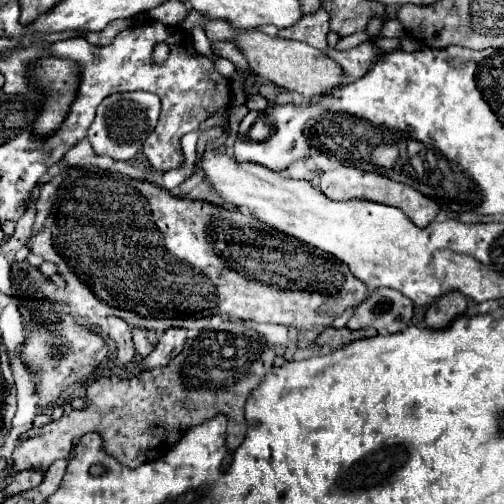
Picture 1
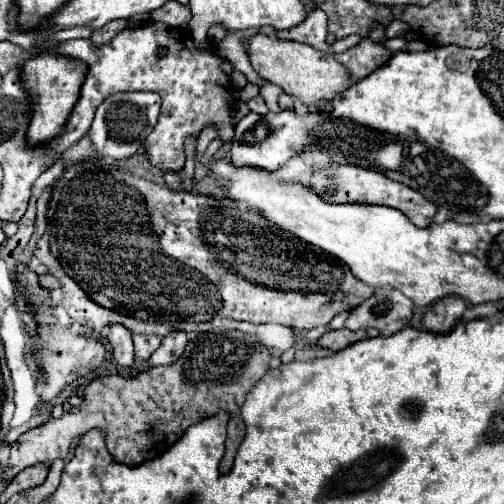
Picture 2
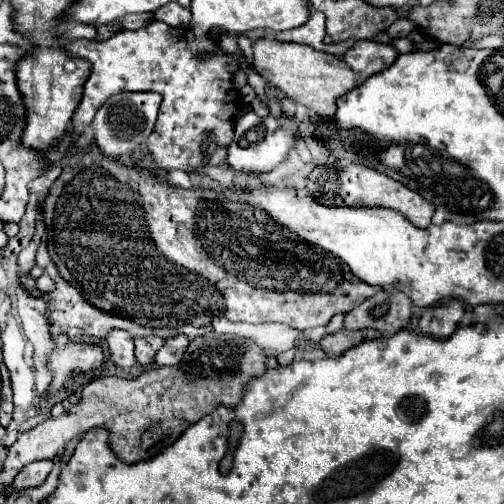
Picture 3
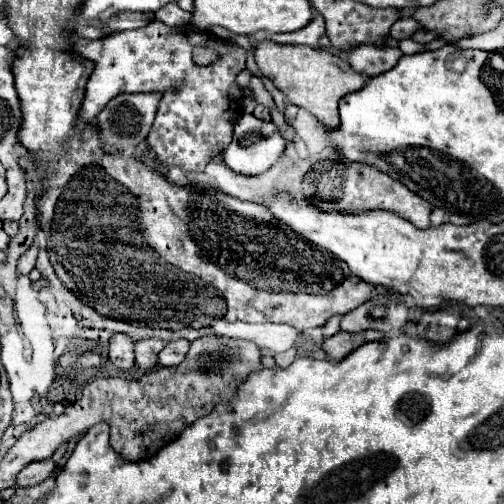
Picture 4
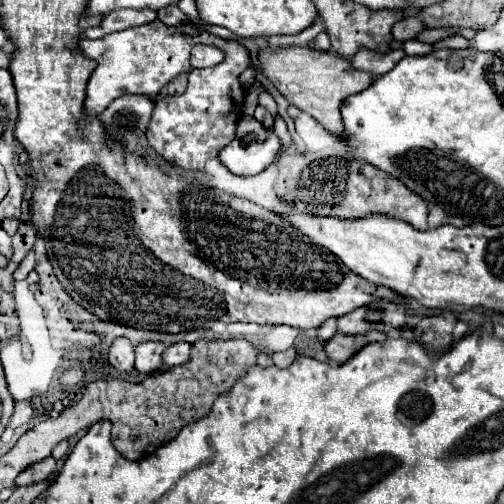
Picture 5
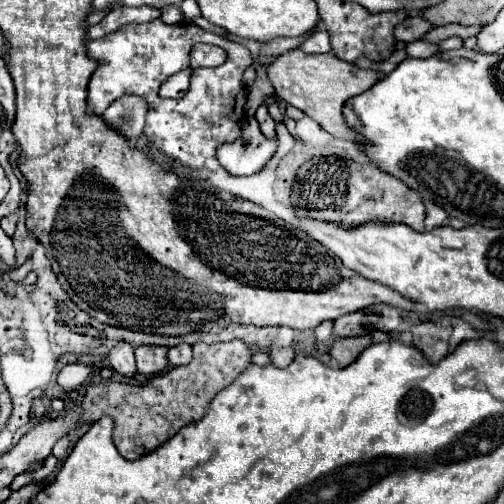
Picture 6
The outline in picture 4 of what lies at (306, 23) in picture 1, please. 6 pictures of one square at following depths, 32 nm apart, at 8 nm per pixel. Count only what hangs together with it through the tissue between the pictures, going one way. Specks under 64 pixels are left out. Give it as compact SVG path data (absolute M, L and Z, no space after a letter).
M314 12L312 24L308 24L306 28L292 34L272 34L268 36L268 40L274 44L306 44L318 48L318 40L322 34L324 34L324 18L318 12Z

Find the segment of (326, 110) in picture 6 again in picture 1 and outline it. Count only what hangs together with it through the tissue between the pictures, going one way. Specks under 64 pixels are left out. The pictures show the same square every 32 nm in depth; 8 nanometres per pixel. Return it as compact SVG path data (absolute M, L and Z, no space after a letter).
M208 20L206 24L206 36L210 42L216 40L232 40L236 38L238 46L246 54L250 68L262 76L264 80L274 82L276 86L302 94L308 102L312 102L318 96L328 96L334 88L340 88L344 82L344 72L338 62L334 62L330 56L326 56L322 50L312 48L310 44L296 42L296 40L284 40L284 38L272 38L262 34L260 30L234 30L224 20Z

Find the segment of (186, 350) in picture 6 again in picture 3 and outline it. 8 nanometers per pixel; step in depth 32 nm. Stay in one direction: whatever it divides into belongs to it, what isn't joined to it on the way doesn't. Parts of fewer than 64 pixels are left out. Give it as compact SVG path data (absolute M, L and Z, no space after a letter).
M178 336L178 338L166 340L166 344L156 354L154 364L158 364L158 366L174 366L174 364L178 364L178 360L184 358L184 352L188 348L188 342L190 340L186 336Z

